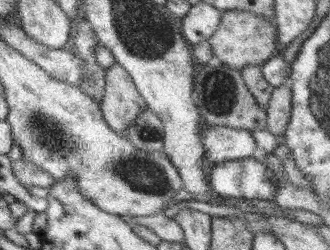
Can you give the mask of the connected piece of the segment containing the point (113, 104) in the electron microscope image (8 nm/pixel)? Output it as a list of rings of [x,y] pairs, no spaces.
[[[118,63],[110,65],[106,70],[105,94],[99,106],[108,127],[122,138],[125,138],[125,129],[146,108],[132,77]]]

